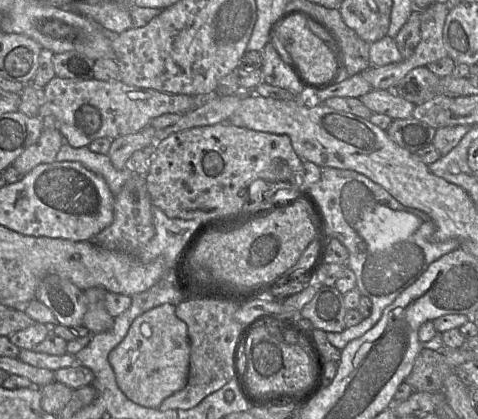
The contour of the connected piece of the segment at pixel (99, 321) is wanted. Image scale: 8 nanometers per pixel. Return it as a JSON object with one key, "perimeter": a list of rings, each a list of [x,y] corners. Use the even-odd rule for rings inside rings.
{"perimeter":[[[91,287],[83,291],[86,301],[86,313],[83,318],[83,326],[90,334],[101,333],[109,330],[114,318],[105,307],[107,290],[103,287]]]}

